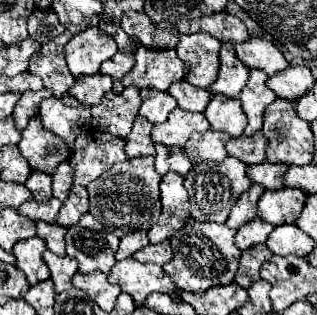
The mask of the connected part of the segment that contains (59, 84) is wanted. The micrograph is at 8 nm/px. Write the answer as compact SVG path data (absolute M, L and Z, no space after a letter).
M64 32L62 36L44 44L38 52L34 52L36 56L30 58L28 72L40 76L44 88L52 90L54 98L62 98L74 86L74 78L64 60L64 44L70 40L70 36L70 32Z

